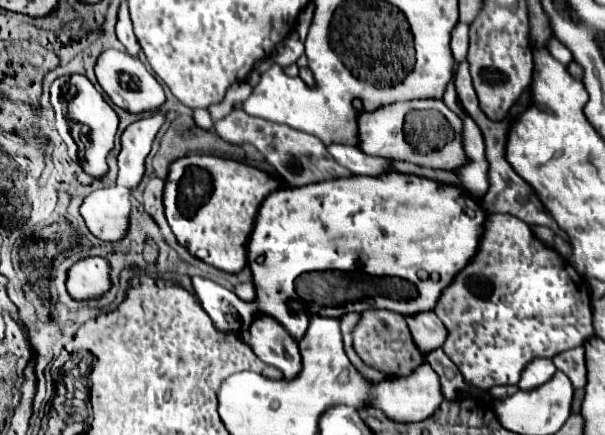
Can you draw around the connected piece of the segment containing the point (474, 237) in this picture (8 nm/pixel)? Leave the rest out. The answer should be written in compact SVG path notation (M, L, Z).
M387 172L379 178L351 176L299 188L279 188L261 204L247 240L247 264L253 274L253 284L257 292L255 300L227 302L227 312L211 316L211 320L219 330L227 334L247 330L255 314L273 316L285 326L287 288L293 288L293 280L299 274L315 270L315 262L333 264L333 268L327 270L363 270L363 274L371 274L371 278L391 278L391 274L407 278L407 282L415 282L415 286L419 286L419 298L415 298L415 302L391 302L391 298L375 298L371 306L383 306L399 314L433 310L443 288L447 288L453 276L473 258L483 232L483 222L487 218L479 202L469 200L465 208L461 208L457 204L457 198L459 188L455 186L429 182L427 178L407 176L401 172Z

